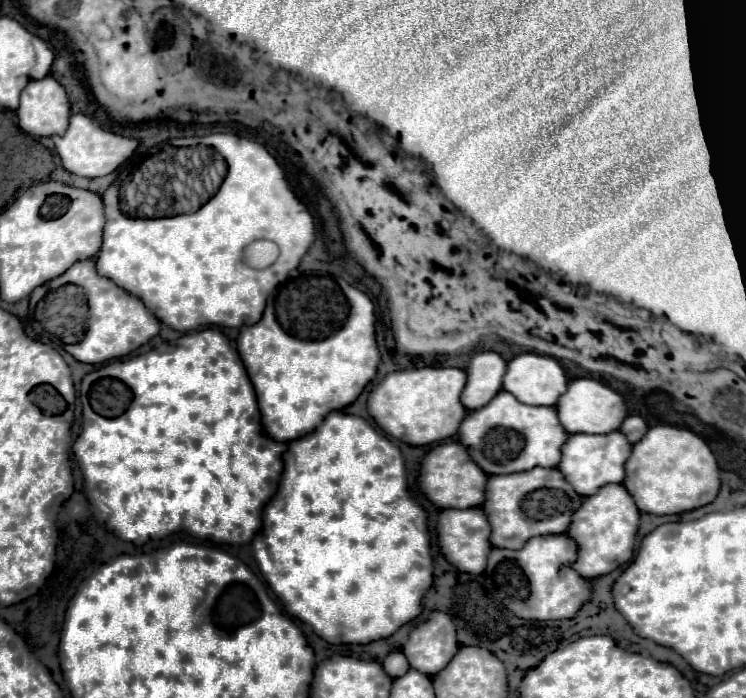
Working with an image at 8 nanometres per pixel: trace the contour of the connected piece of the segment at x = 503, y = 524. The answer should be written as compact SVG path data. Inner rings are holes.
M534 467L516 475L490 475L482 511L492 527L490 543L502 549L520 549L530 537L566 533L572 513L580 507L582 497L566 483L558 469Z

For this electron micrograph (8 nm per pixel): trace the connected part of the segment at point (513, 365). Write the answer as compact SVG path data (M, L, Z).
M536 353L516 355L504 373L504 391L528 405L552 407L566 391L566 375L554 357Z

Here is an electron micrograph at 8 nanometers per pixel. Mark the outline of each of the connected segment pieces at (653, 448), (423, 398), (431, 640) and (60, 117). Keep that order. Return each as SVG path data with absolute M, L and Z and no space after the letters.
M656 425L638 441L628 457L624 487L642 513L674 515L712 503L720 489L718 463L710 447L692 431Z
M422 367L412 371L388 373L368 395L366 407L376 425L394 439L408 445L430 445L454 437L460 421L468 413L460 403L460 393L466 383L462 369Z
M434 611L432 617L412 629L402 647L412 669L432 677L442 671L458 651L456 627L446 613Z
M54 77L28 83L16 111L18 127L36 137L62 135L68 127L70 103L62 85Z

